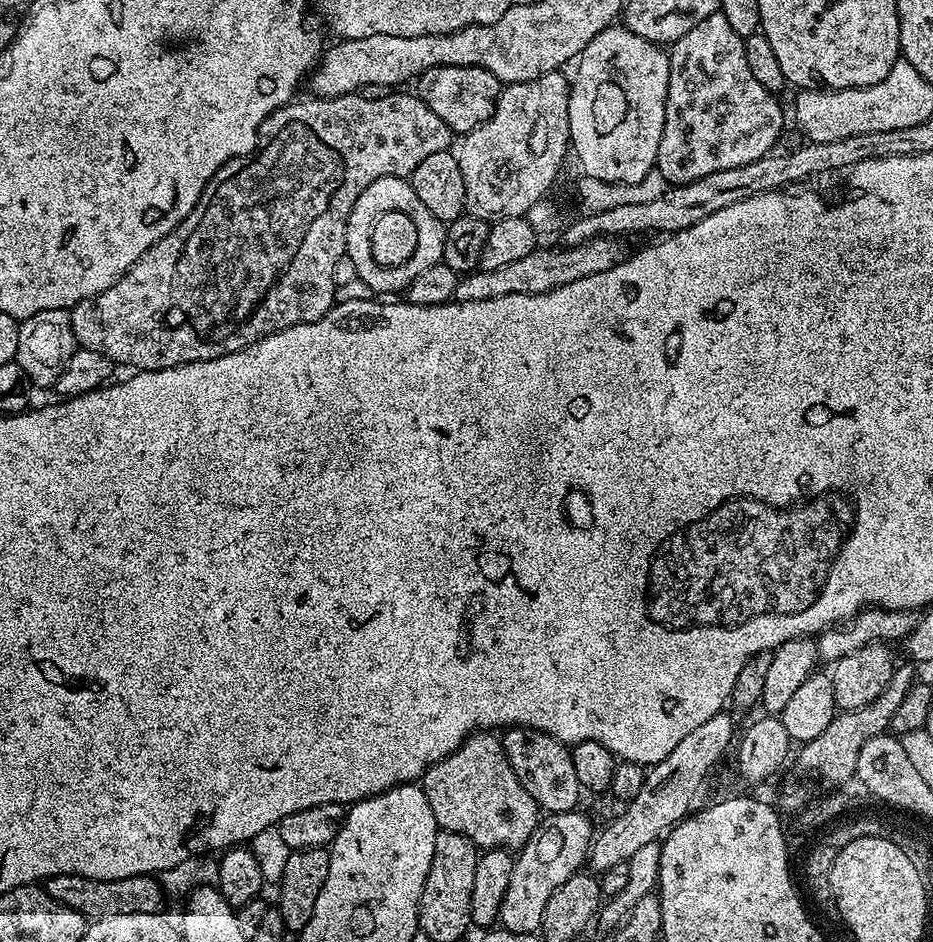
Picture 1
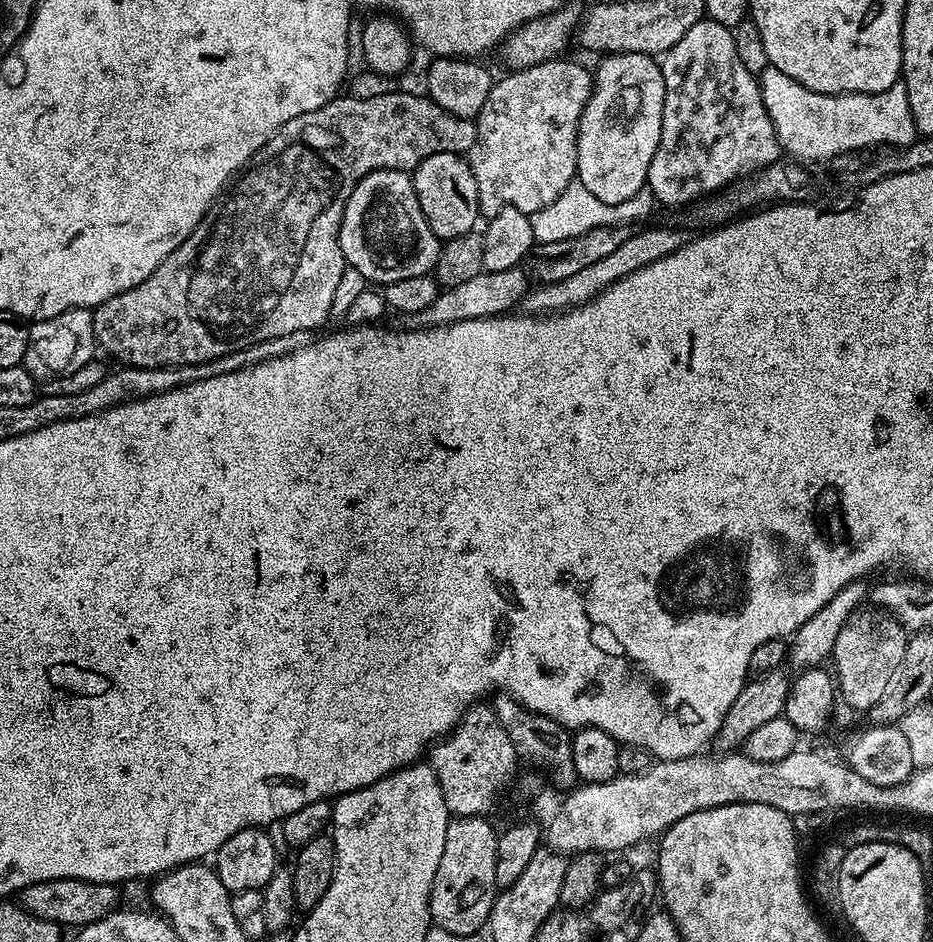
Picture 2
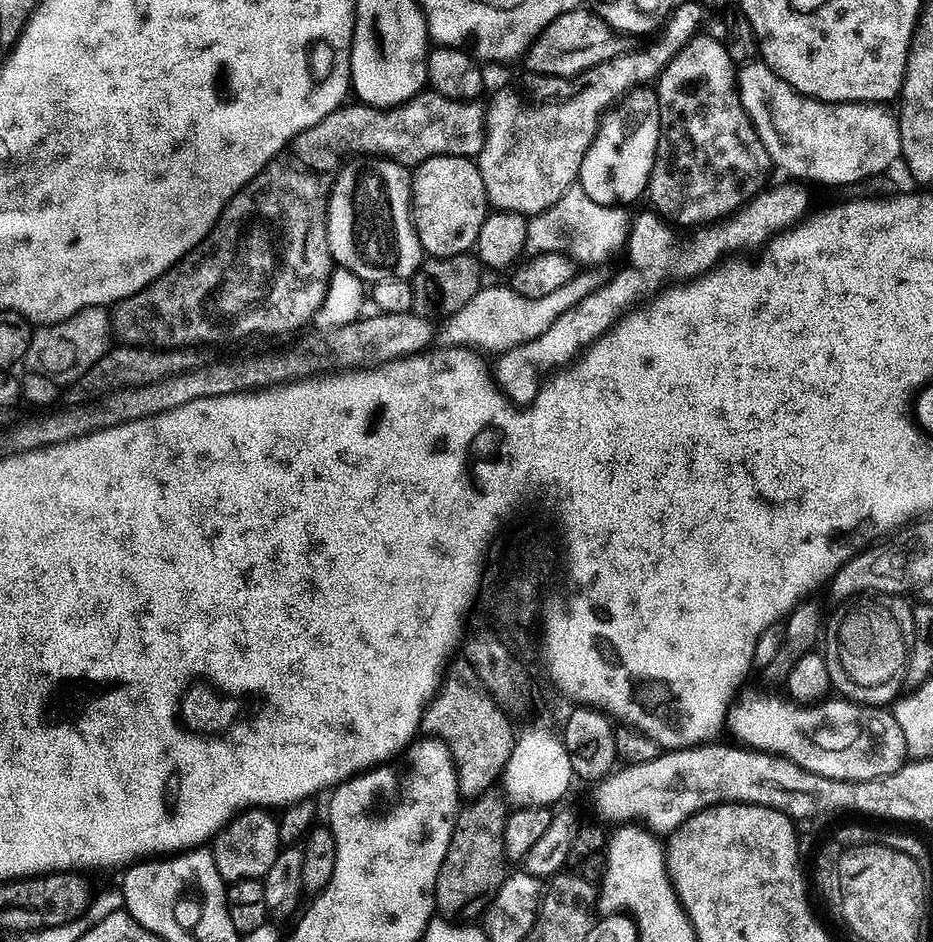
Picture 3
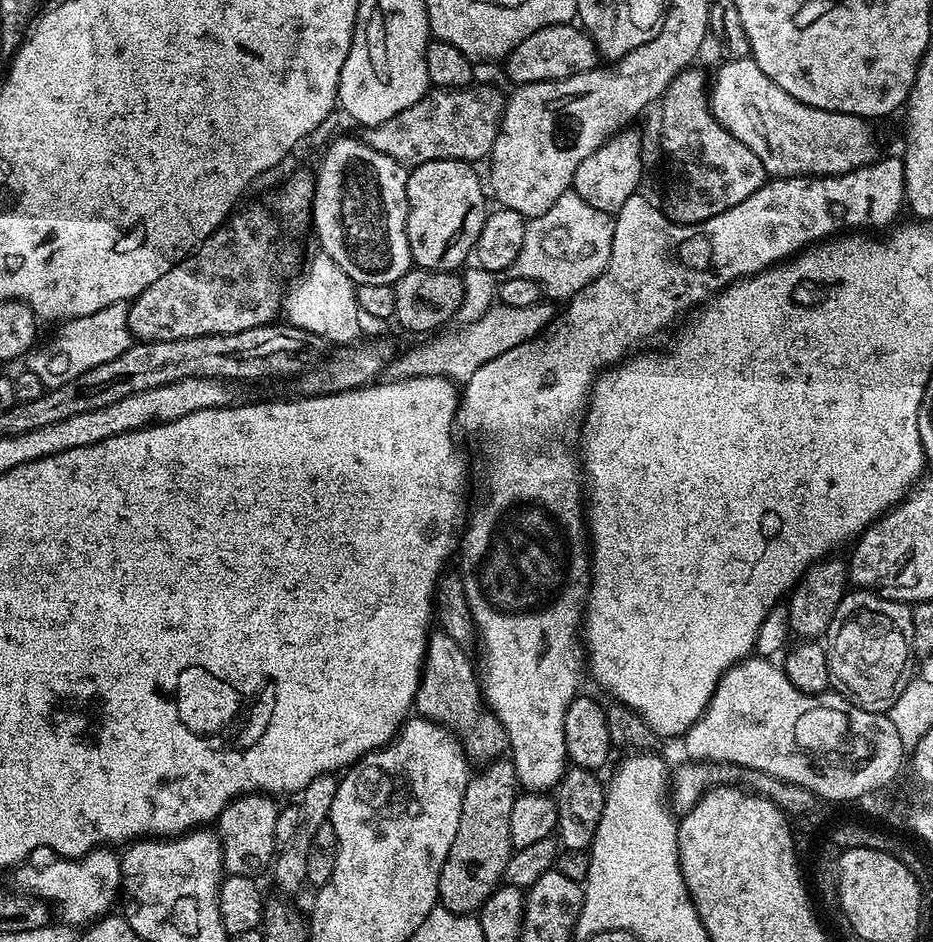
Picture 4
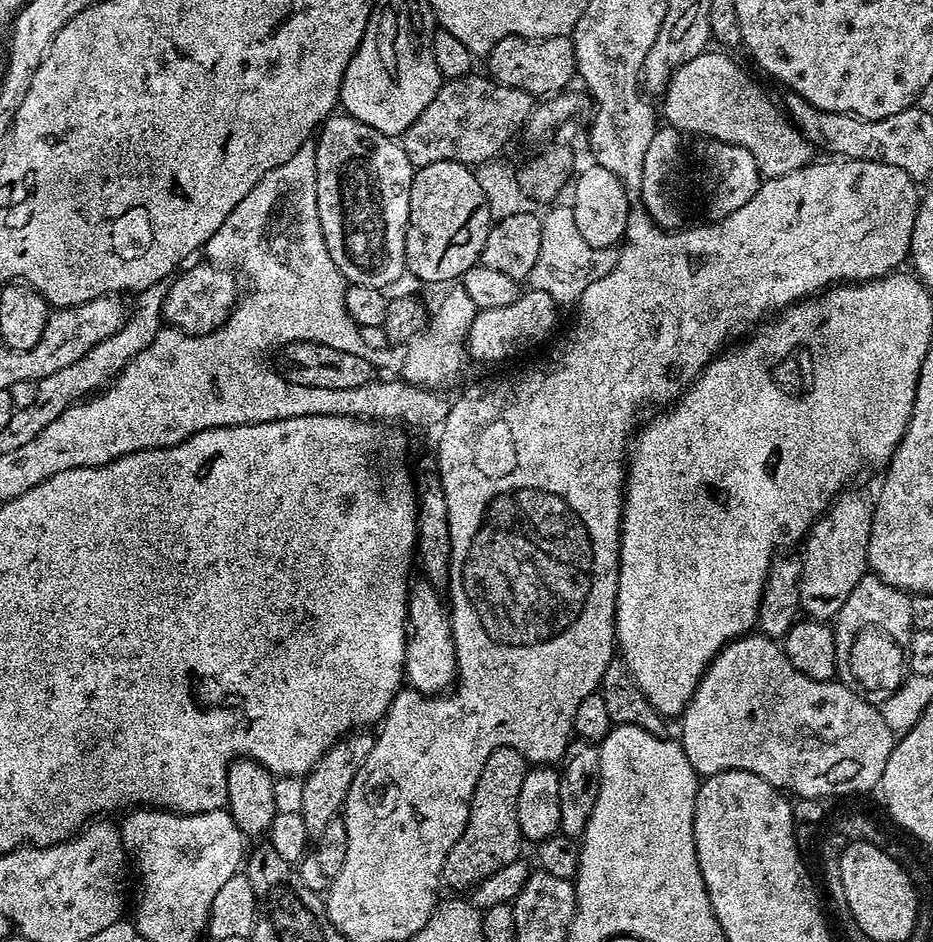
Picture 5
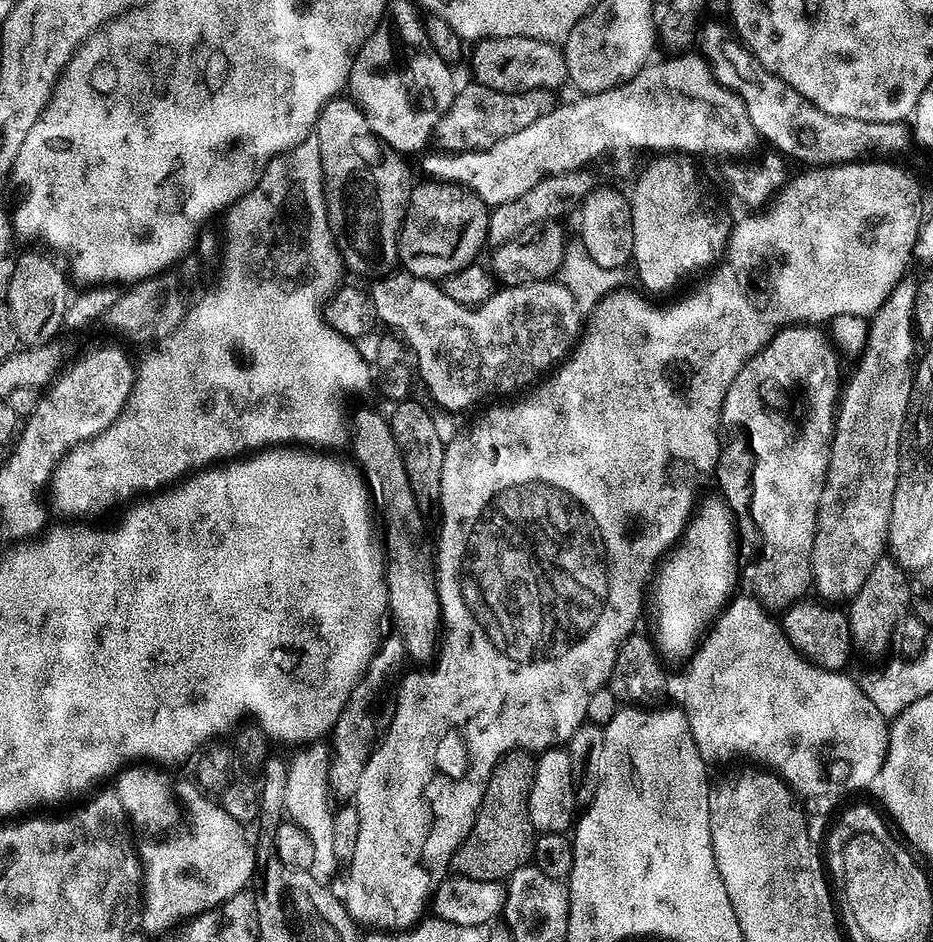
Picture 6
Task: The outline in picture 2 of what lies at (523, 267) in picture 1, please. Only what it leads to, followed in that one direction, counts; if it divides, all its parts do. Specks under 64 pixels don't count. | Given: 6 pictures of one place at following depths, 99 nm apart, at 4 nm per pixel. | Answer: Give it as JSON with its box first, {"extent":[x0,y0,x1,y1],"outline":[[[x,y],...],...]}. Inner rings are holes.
{"extent":[410,267,530,328],"outline":[[[523,267],[511,268],[510,270],[498,270],[497,272],[479,272],[467,282],[458,282],[458,286],[444,288],[418,314],[410,317],[411,323],[426,328],[437,328],[443,324],[477,320],[487,316],[499,316],[509,313],[514,304],[519,305],[530,291],[530,277]]]}

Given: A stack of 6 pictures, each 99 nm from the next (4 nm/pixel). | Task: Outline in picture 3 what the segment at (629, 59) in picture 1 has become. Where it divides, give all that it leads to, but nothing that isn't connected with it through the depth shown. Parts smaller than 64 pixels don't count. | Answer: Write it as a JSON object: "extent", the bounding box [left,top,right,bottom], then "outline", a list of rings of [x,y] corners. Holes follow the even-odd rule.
{"extent":[579,87,660,206],"outline":[[[632,87],[600,117],[594,142],[590,142],[586,158],[582,158],[579,188],[590,194],[594,202],[632,206],[639,196],[647,193],[660,139],[660,103],[655,87]]]}

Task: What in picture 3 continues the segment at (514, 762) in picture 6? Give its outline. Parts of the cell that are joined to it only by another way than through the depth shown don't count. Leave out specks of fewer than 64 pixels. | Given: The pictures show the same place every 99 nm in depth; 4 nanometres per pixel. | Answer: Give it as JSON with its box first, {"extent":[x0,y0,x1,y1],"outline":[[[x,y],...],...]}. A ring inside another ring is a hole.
{"extent":[436,795,509,922],"outline":[[[492,795],[475,797],[456,814],[450,846],[442,858],[442,870],[438,870],[436,883],[436,912],[445,920],[472,922],[483,917],[490,897],[504,881],[504,820],[509,809]]]}

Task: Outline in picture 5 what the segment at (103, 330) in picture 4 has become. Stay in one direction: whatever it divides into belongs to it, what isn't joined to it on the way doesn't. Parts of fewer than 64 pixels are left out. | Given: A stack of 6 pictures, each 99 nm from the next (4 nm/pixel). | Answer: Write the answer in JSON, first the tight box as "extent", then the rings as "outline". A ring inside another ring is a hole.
{"extent":[23,282,168,432],"outline":[[[164,282],[150,286],[146,291],[139,293],[135,297],[136,309],[133,307],[129,311],[123,328],[119,328],[110,338],[98,342],[98,346],[91,348],[78,362],[58,370],[58,374],[50,374],[44,380],[39,381],[38,398],[34,406],[30,406],[23,413],[24,420],[29,424],[32,432],[50,426],[50,422],[54,422],[54,418],[58,418],[58,414],[62,414],[66,406],[77,403],[81,398],[115,381],[116,377],[124,371],[124,367],[138,354],[142,354],[142,350],[146,350],[150,342],[154,342],[154,338],[160,333],[162,327],[162,309],[167,293],[168,284]]]}

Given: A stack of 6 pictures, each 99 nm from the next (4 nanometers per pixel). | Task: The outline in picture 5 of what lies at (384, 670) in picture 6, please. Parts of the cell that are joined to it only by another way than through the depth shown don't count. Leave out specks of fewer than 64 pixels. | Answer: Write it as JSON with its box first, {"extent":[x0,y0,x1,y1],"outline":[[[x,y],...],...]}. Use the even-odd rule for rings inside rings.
{"extent":[300,730,376,838],"outline":[[[357,730],[336,741],[336,745],[316,763],[303,777],[302,804],[300,817],[306,822],[306,834],[310,838],[318,837],[322,830],[343,809],[346,802],[346,794],[350,794],[350,786],[362,766],[366,762],[366,754],[376,741],[375,735],[368,730]]]}

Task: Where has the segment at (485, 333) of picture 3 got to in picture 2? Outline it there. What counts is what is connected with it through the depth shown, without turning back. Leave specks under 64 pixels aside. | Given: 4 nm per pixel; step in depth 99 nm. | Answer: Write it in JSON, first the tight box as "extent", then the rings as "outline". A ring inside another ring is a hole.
{"extent":[522,228,686,315],"outline":[[[646,228],[635,231],[630,238],[613,251],[608,257],[601,261],[594,262],[593,265],[586,266],[573,277],[564,278],[562,282],[543,284],[531,289],[522,301],[522,308],[525,313],[531,315],[554,314],[567,311],[570,308],[579,307],[588,300],[592,300],[602,290],[608,288],[616,281],[620,281],[626,274],[633,273],[634,270],[641,269],[658,258],[664,257],[674,250],[680,249],[686,242],[686,235],[676,228]]]}

